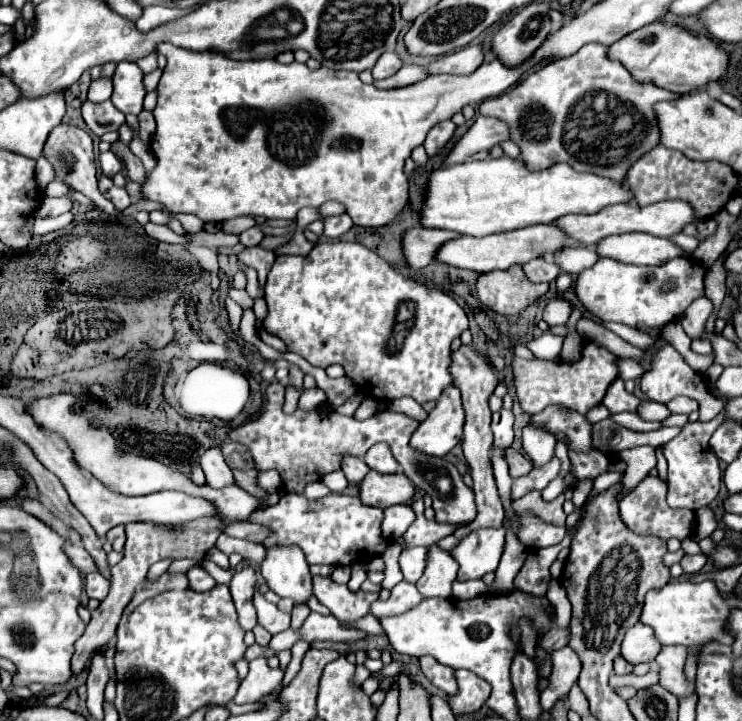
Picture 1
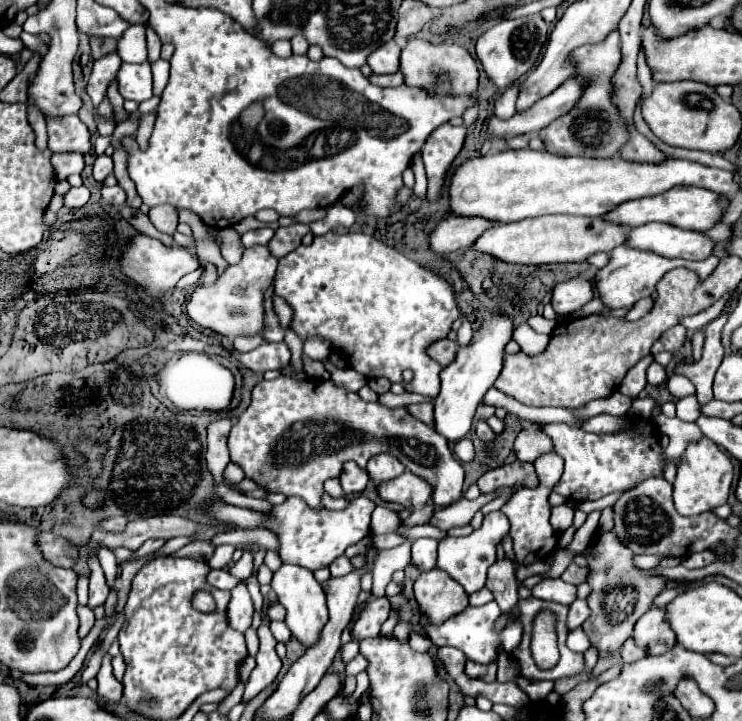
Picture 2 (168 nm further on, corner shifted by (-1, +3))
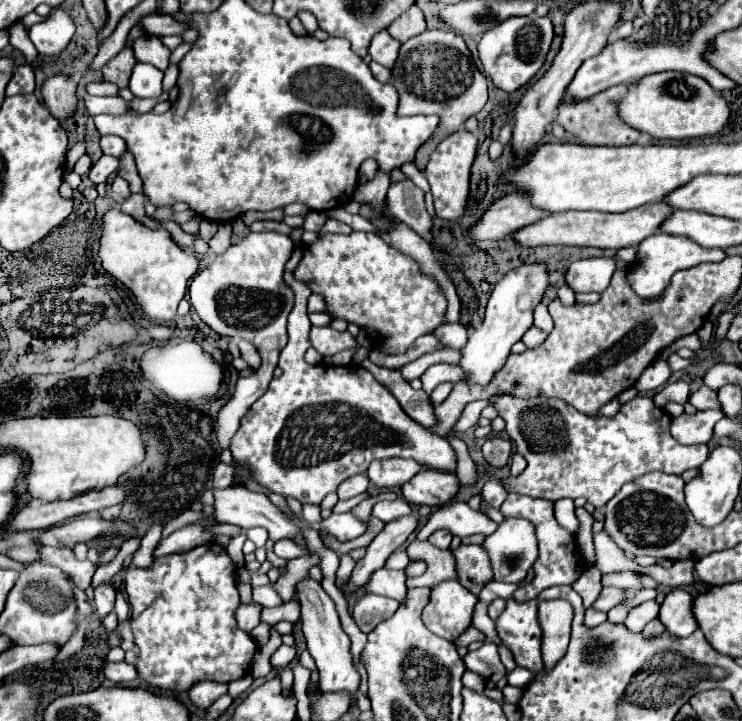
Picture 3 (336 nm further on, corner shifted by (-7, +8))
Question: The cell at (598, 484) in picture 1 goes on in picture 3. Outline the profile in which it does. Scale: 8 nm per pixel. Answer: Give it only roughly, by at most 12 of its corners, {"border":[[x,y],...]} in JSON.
{"border":[[586,568],[572,588],[586,608],[602,590],[600,570]]}

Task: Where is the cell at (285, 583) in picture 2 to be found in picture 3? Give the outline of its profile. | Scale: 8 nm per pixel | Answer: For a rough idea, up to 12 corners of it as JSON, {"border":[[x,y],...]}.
{"border":[[310,576],[296,584],[302,632],[322,692],[360,674],[332,598]]}

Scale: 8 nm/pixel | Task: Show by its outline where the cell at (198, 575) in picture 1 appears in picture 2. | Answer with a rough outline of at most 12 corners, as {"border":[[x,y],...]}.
{"border":[[228,569],[210,571],[208,583],[218,589],[234,589],[242,579]]}

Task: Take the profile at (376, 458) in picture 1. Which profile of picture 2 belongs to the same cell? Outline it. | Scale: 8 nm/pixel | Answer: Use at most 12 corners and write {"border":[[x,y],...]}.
{"border":[[390,453],[368,461],[366,471],[374,485],[396,479],[406,467]]}

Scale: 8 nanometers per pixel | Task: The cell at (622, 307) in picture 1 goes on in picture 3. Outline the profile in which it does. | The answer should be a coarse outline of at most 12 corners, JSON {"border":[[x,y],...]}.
{"border":[[656,232],[636,246],[626,274],[642,298],[656,298],[678,270],[720,262],[724,250],[700,248]]}

